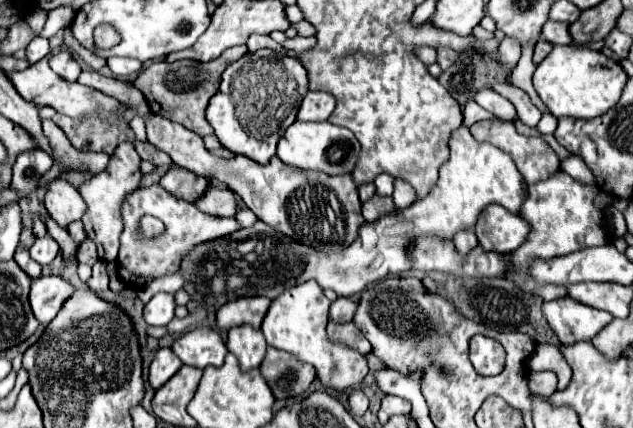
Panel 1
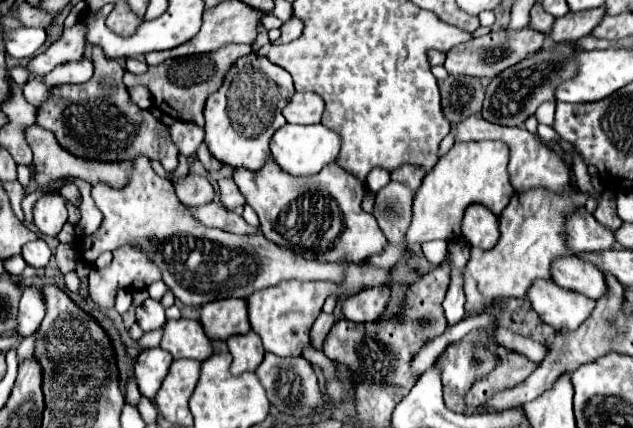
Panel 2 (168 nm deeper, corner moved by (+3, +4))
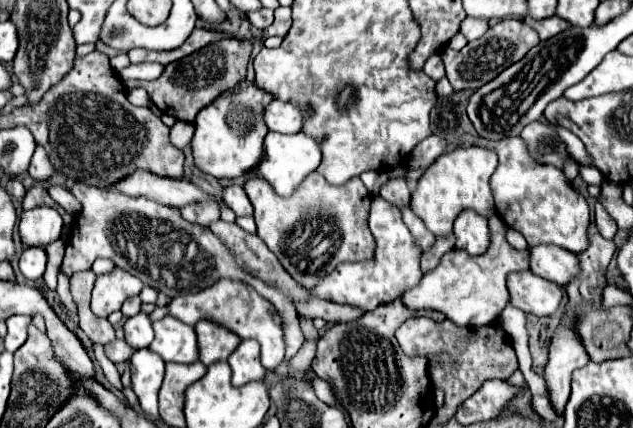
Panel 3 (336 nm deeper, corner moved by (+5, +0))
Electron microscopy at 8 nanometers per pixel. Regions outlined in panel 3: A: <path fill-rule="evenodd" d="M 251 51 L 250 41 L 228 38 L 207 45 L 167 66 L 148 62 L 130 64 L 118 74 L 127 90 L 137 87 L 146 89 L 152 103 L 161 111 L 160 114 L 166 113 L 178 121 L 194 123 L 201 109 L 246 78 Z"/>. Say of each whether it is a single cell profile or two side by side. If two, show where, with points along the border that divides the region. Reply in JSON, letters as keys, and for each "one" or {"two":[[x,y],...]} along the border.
{"A":{"two":[[164,66],[160,74],[154,79],[127,79],[124,82]]}}

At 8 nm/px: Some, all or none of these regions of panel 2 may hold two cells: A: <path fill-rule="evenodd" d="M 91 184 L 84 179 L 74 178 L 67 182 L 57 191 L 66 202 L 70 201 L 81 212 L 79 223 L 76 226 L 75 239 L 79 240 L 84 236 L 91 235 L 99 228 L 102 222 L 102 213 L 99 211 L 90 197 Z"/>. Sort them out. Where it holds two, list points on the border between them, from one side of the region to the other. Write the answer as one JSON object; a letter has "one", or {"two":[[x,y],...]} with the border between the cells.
{"A":{"two":[[71,182],[79,191],[79,207]]}}

